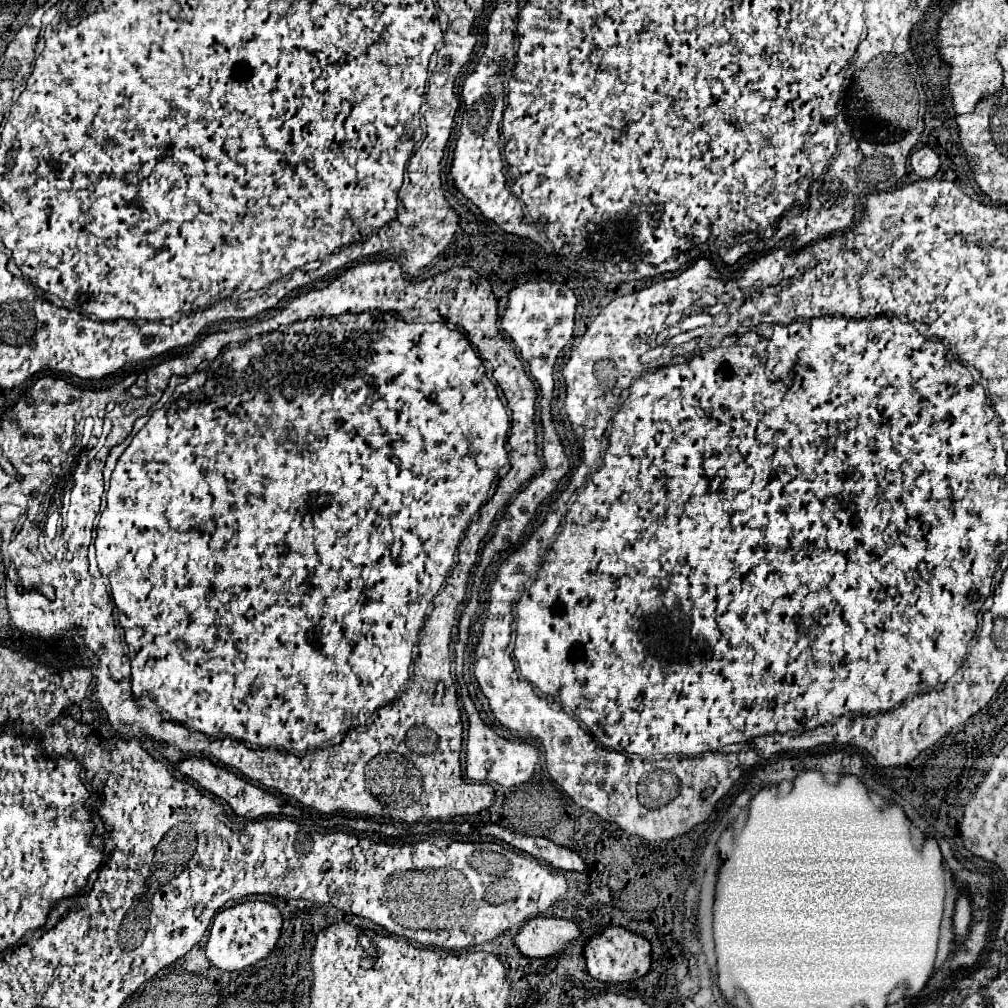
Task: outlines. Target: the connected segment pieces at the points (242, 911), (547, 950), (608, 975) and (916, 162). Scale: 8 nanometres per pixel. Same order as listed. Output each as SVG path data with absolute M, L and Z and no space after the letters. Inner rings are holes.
M247 900L233 908L221 910L213 918L213 926L209 932L209 942L205 946L207 958L213 966L227 972L241 972L253 964L257 964L261 958L265 958L277 944L281 934L281 912L269 904L259 900Z
M537 916L529 920L513 938L513 944L519 948L523 956L529 958L547 958L559 954L579 936L579 924L561 920L561 918L545 918Z
M607 926L603 934L595 934L583 948L587 970L601 982L631 982L645 976L651 968L651 944L621 926Z
M921 148L921 150L913 152L911 158L909 158L909 162L911 162L913 172L919 178L933 178L935 172L939 170L939 164L941 164L939 154L933 152L931 148Z

